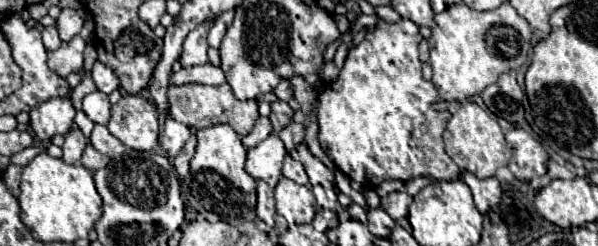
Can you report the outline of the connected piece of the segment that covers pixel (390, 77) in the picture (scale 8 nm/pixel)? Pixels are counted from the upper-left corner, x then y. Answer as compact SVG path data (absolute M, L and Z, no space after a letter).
M378 19L376 27L366 31L366 39L348 51L344 69L334 83L330 83L318 95L317 125L320 125L318 141L336 167L350 179L376 187L382 181L412 181L414 177L432 177L436 181L456 181L460 169L444 151L442 133L450 119L450 111L436 111L432 105L440 99L434 85L422 77L418 59L420 31L410 19L398 23L386 23Z

